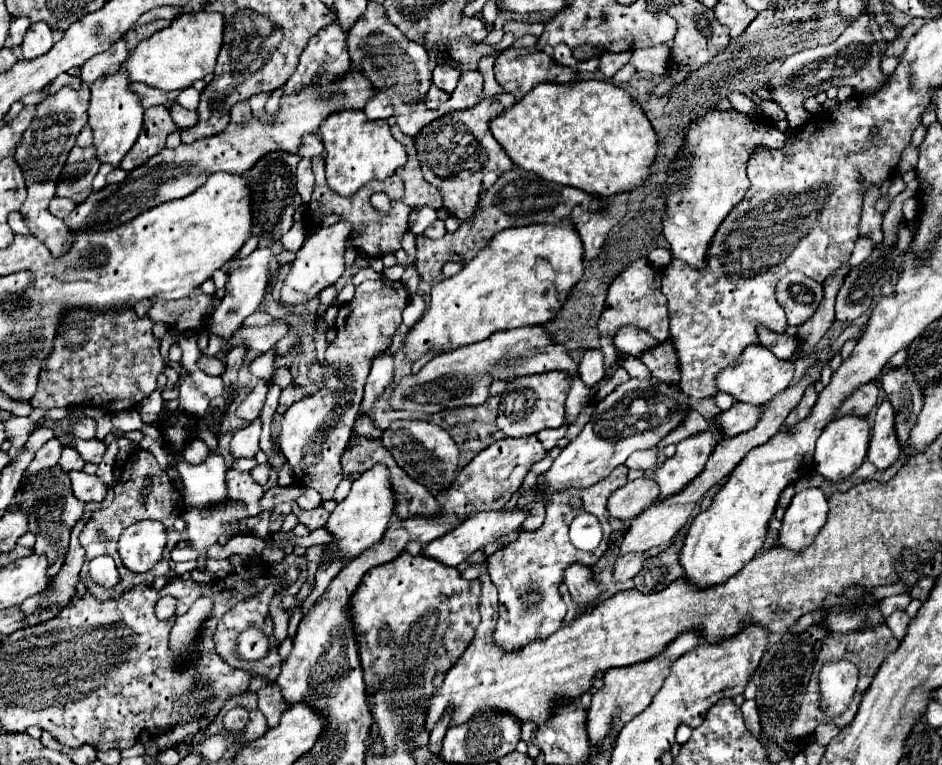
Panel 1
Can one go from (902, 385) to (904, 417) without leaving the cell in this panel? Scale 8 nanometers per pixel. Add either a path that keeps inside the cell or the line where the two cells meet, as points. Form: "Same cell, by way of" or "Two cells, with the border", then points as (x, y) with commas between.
Same cell, by way of (906, 401)

